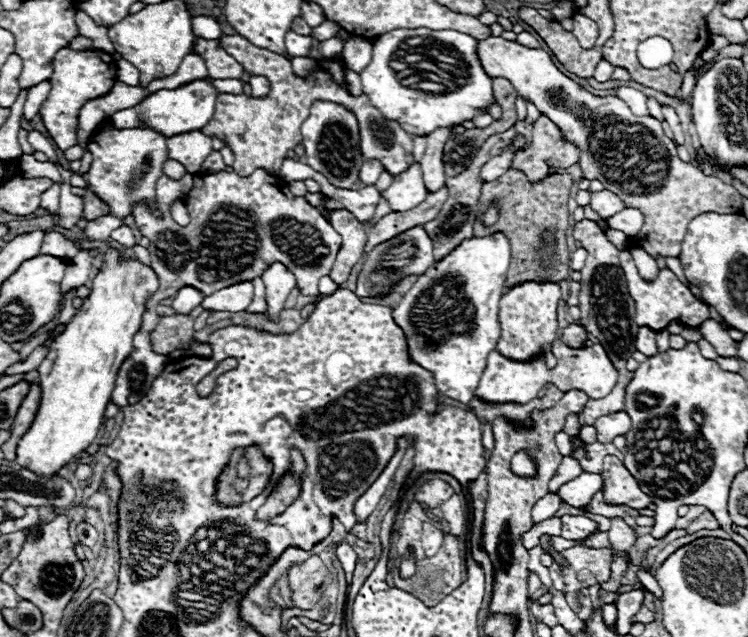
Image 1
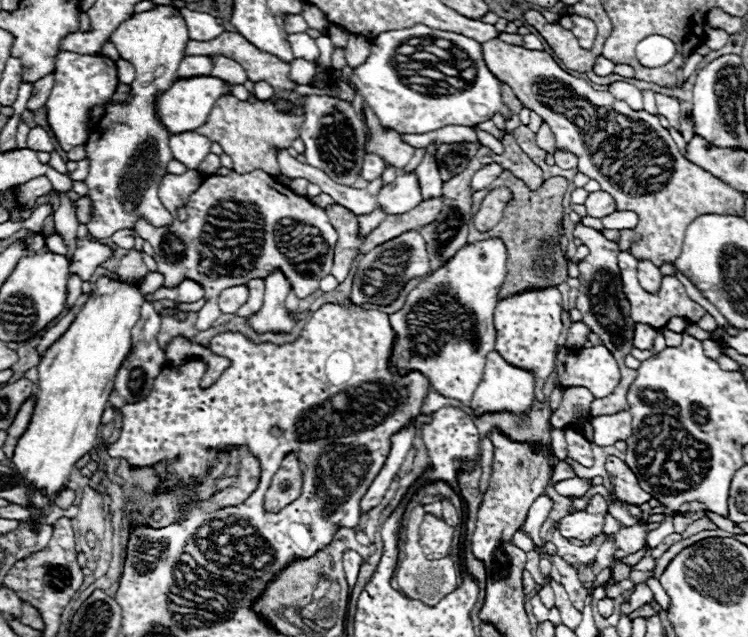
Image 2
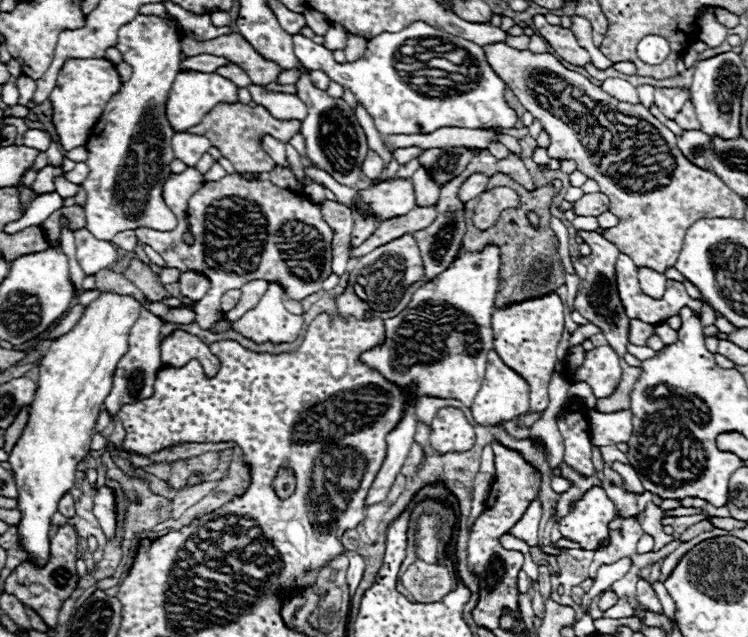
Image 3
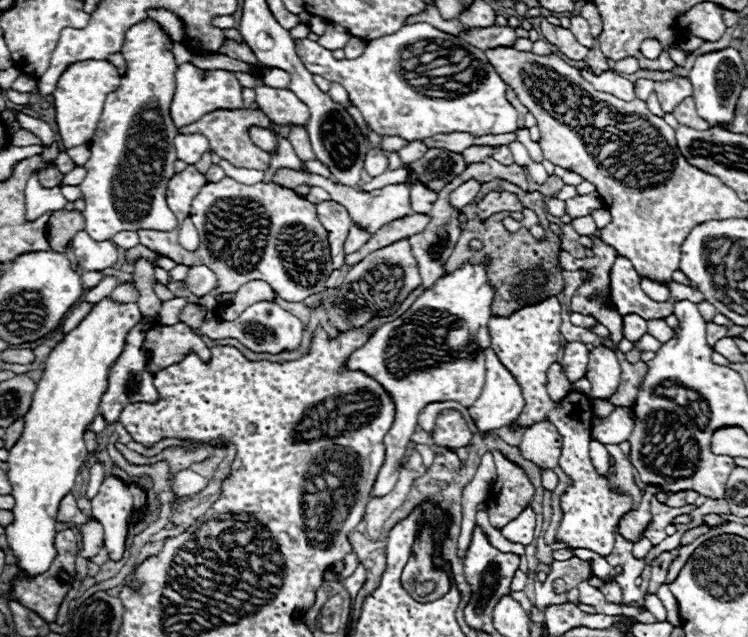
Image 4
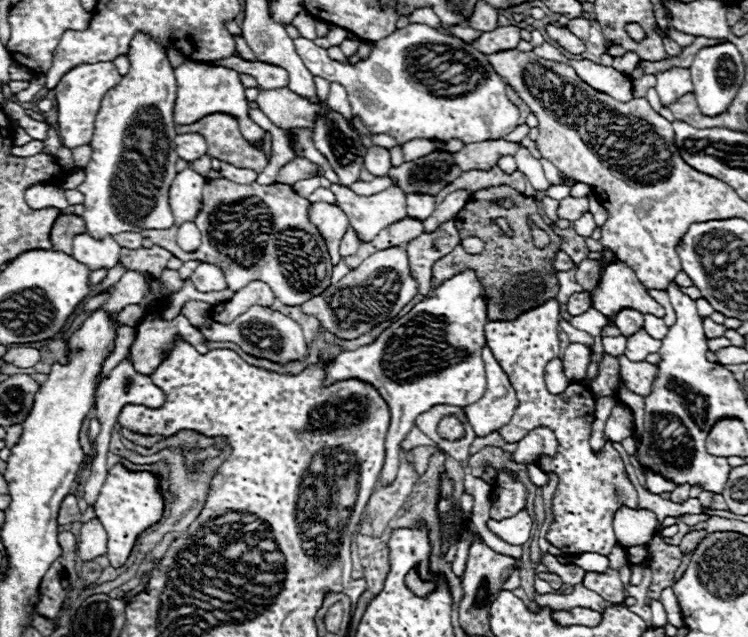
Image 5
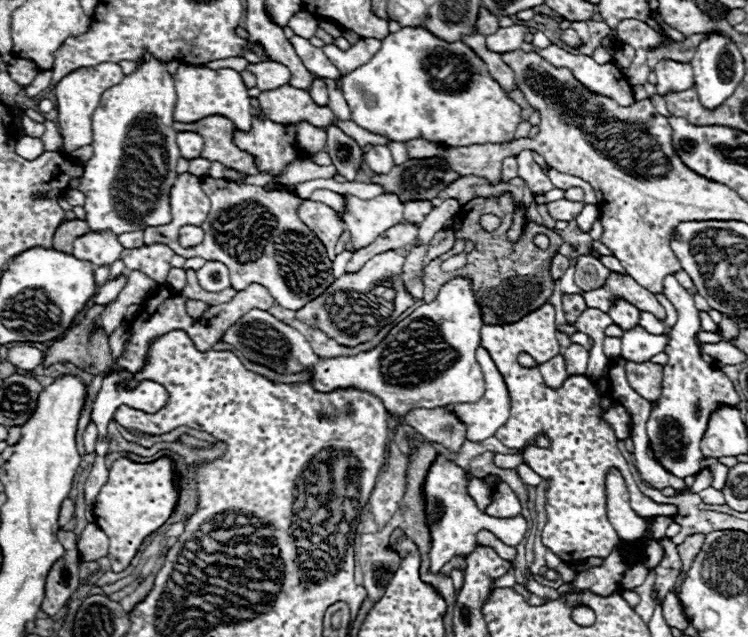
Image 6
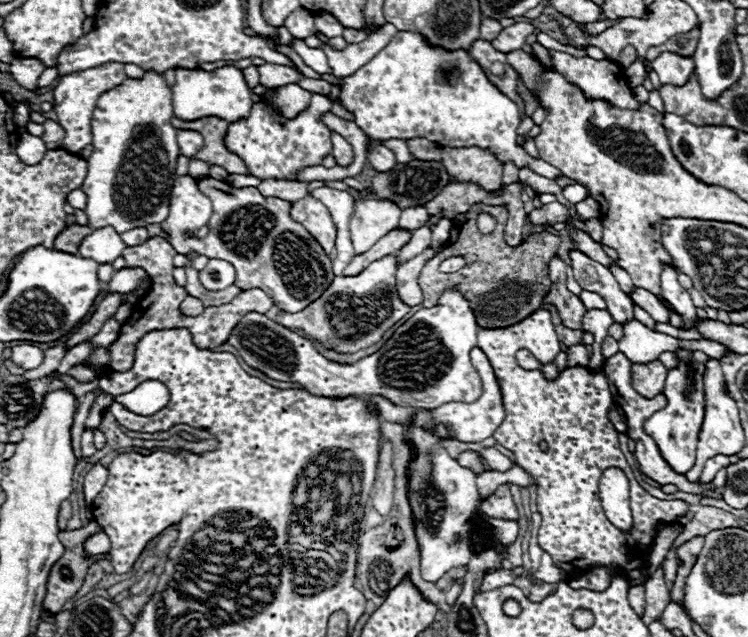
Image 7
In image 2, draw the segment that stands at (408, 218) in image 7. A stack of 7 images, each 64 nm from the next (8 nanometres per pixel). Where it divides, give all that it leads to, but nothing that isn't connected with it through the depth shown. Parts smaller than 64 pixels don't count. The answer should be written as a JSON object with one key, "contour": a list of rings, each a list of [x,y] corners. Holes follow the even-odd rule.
{"contour":[[[432,142],[428,148],[426,148],[426,154],[420,162],[420,166],[416,168],[416,174],[418,174],[418,180],[420,180],[420,190],[422,190],[422,196],[424,200],[426,198],[434,198],[434,196],[440,196],[442,192],[442,180],[440,180],[440,170],[436,170],[436,144]]]}

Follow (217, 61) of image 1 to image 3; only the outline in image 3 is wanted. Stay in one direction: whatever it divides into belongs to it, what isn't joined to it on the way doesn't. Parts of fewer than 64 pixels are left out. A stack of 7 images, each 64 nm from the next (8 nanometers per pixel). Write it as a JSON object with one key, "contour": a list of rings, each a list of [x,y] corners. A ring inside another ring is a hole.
{"contour":[[[228,62],[224,68],[218,68],[216,74],[232,80],[236,86],[248,86],[248,84],[252,84],[252,80],[248,78],[248,74],[238,64],[234,64],[234,62]]]}

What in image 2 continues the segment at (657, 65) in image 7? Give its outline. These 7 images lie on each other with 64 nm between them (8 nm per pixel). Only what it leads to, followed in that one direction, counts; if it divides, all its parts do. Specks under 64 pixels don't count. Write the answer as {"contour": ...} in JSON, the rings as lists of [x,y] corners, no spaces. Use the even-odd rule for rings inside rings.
{"contour":[[[656,94],[656,104],[658,104],[658,112],[670,122],[670,126],[680,132],[680,106],[678,106],[678,100]]]}

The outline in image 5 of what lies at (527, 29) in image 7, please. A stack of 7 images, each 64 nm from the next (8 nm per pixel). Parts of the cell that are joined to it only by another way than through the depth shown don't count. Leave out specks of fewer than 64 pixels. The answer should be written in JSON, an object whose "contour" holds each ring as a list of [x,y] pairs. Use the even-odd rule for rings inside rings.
{"contour":[[[510,24],[510,26],[498,26],[492,32],[480,34],[480,38],[472,46],[484,54],[492,54],[500,50],[512,50],[518,46],[518,42],[520,42],[520,28]]]}

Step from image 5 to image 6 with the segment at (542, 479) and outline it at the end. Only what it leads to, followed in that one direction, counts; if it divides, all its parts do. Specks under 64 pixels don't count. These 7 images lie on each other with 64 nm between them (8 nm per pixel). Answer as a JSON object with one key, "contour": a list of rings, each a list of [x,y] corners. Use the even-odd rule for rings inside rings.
{"contour":[[[522,463],[516,467],[519,478],[527,485],[538,486],[543,479],[536,474],[528,465]]]}

